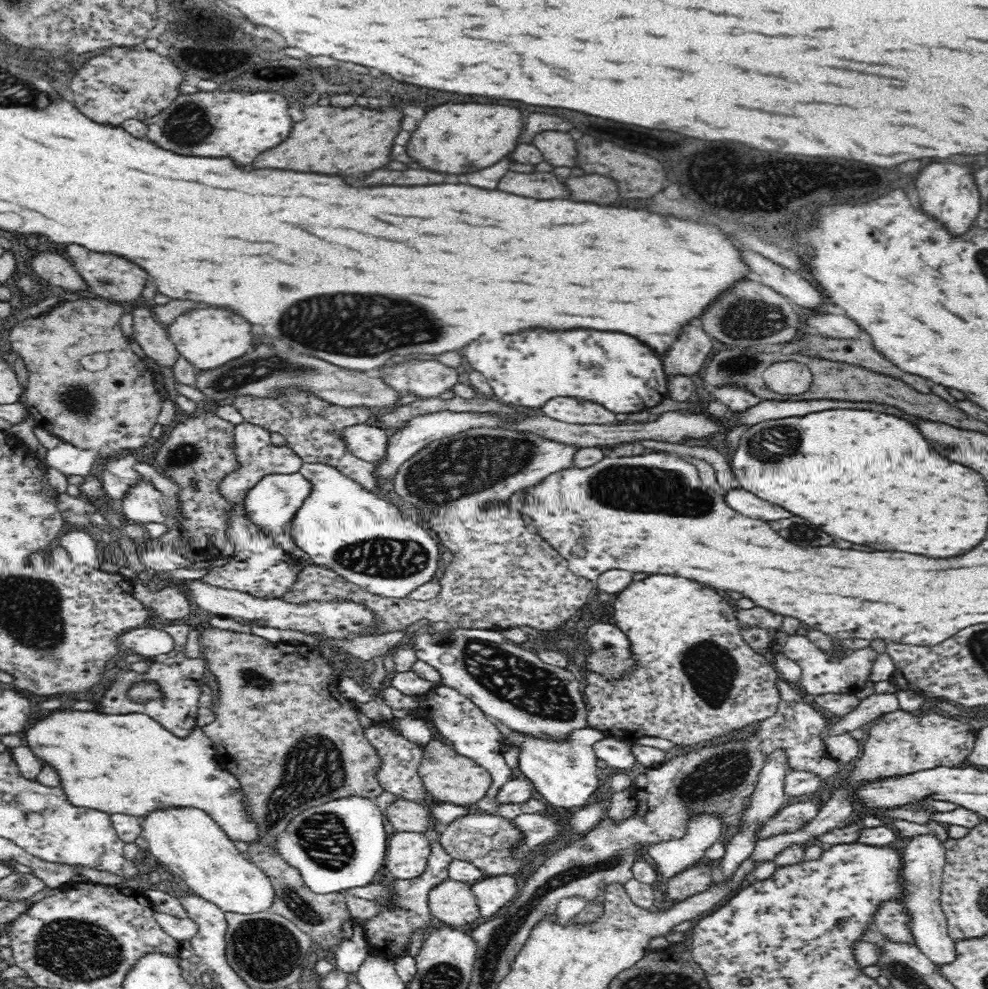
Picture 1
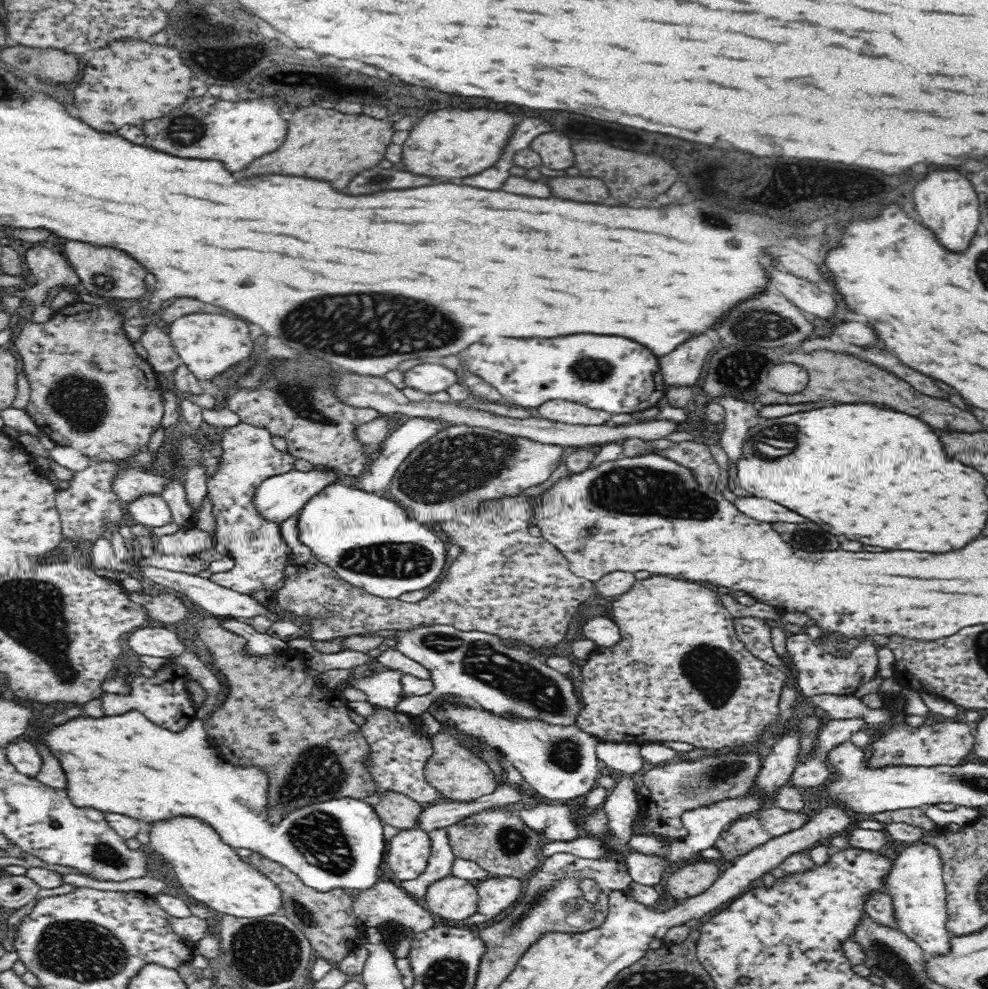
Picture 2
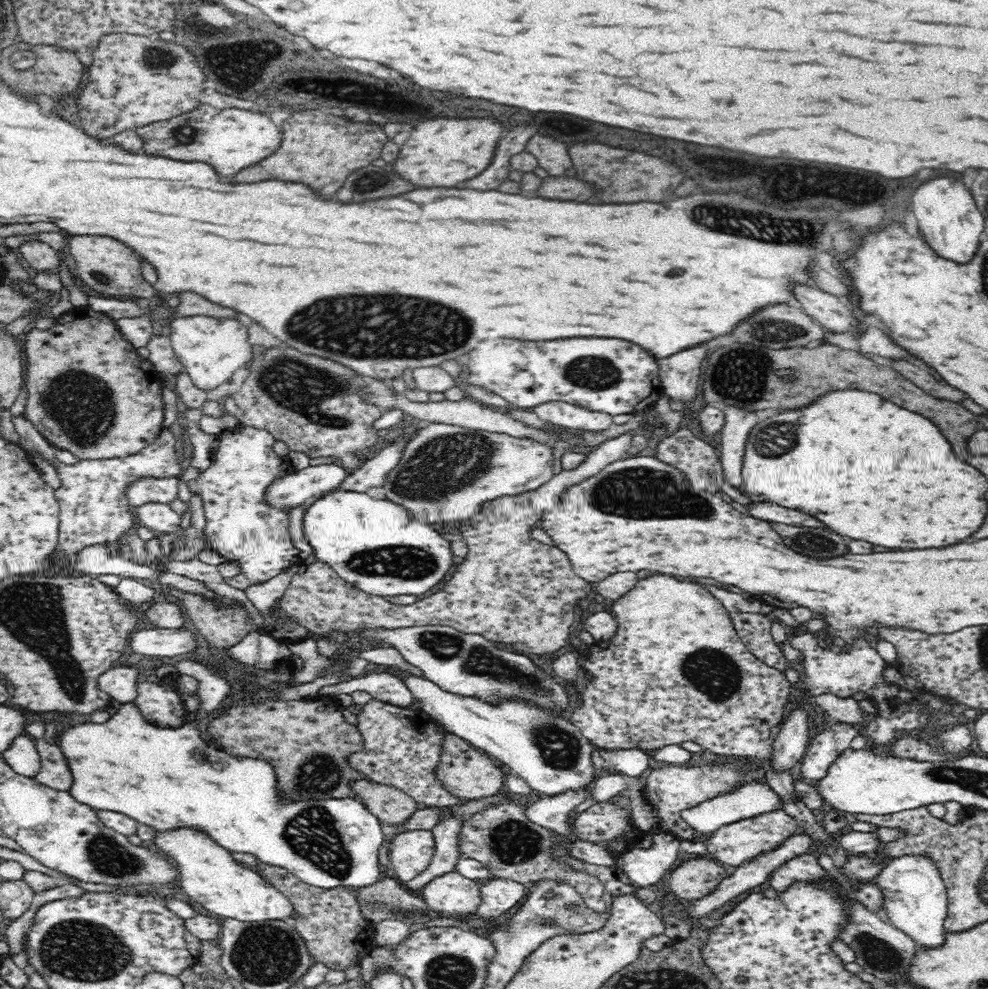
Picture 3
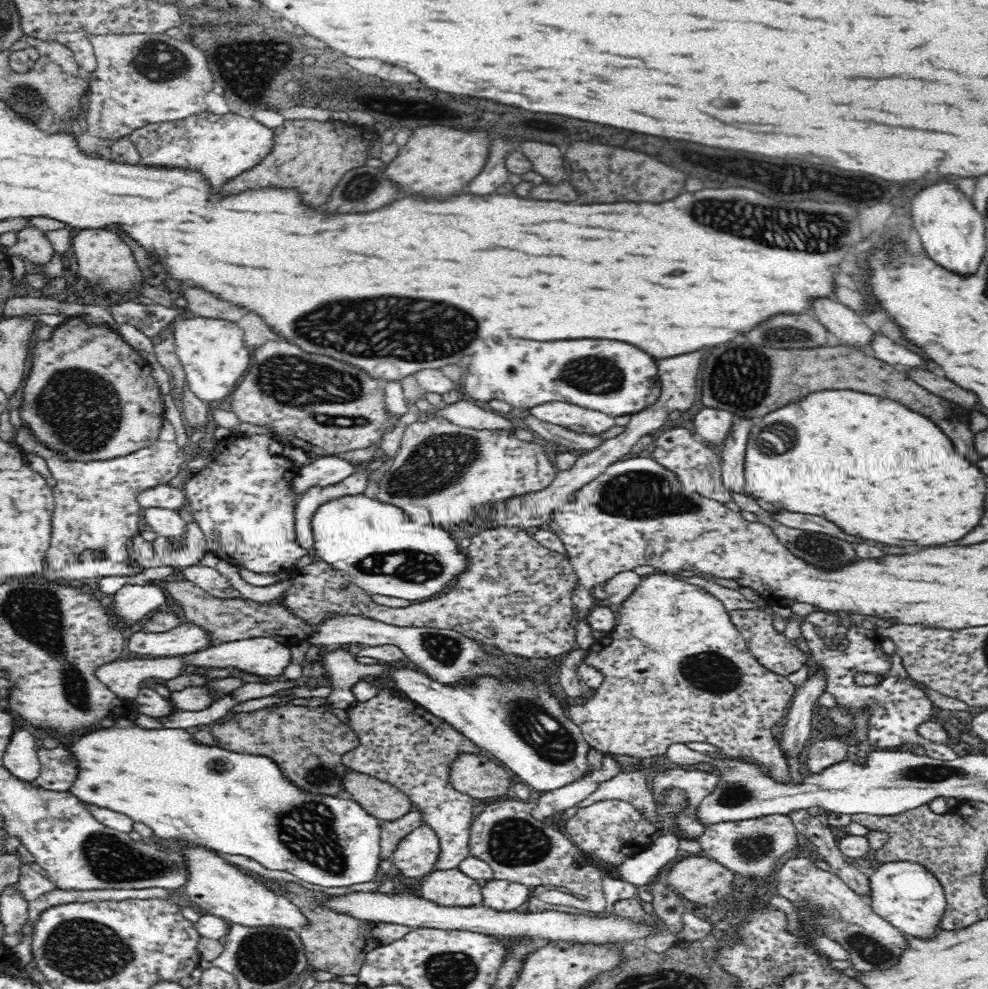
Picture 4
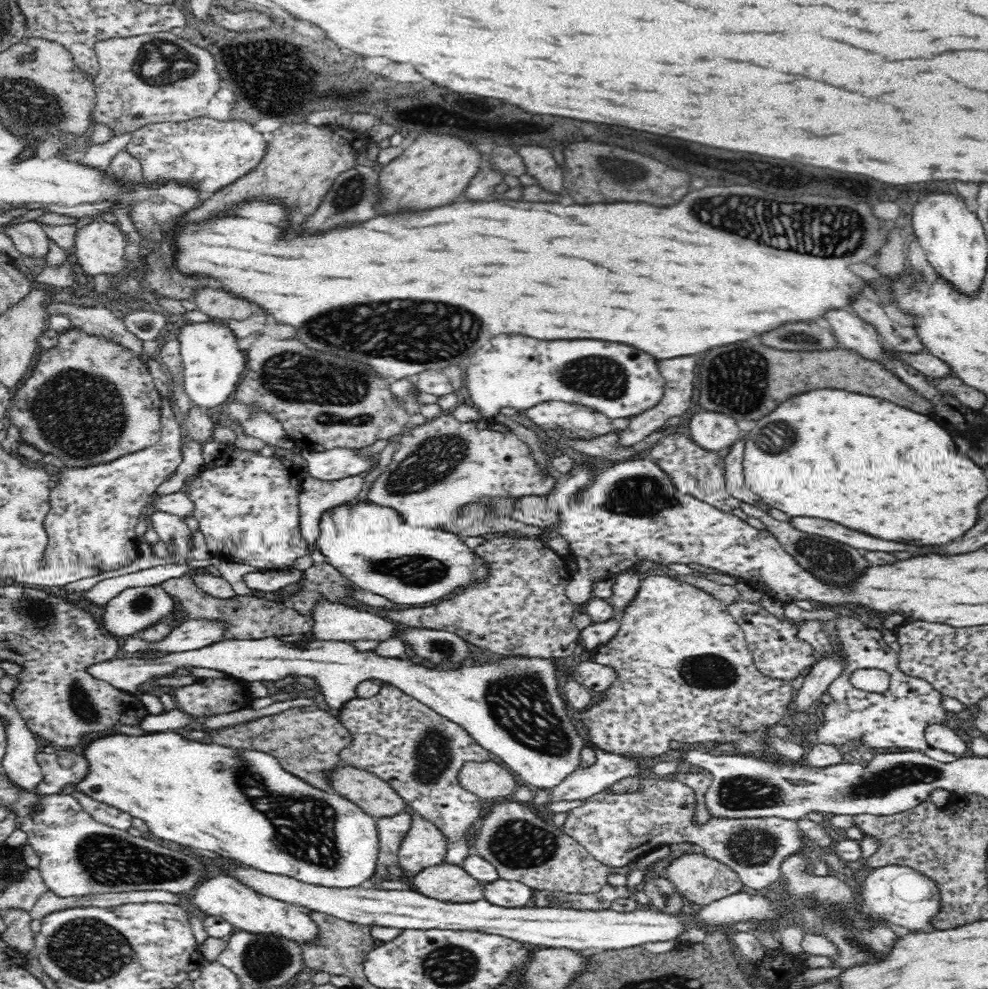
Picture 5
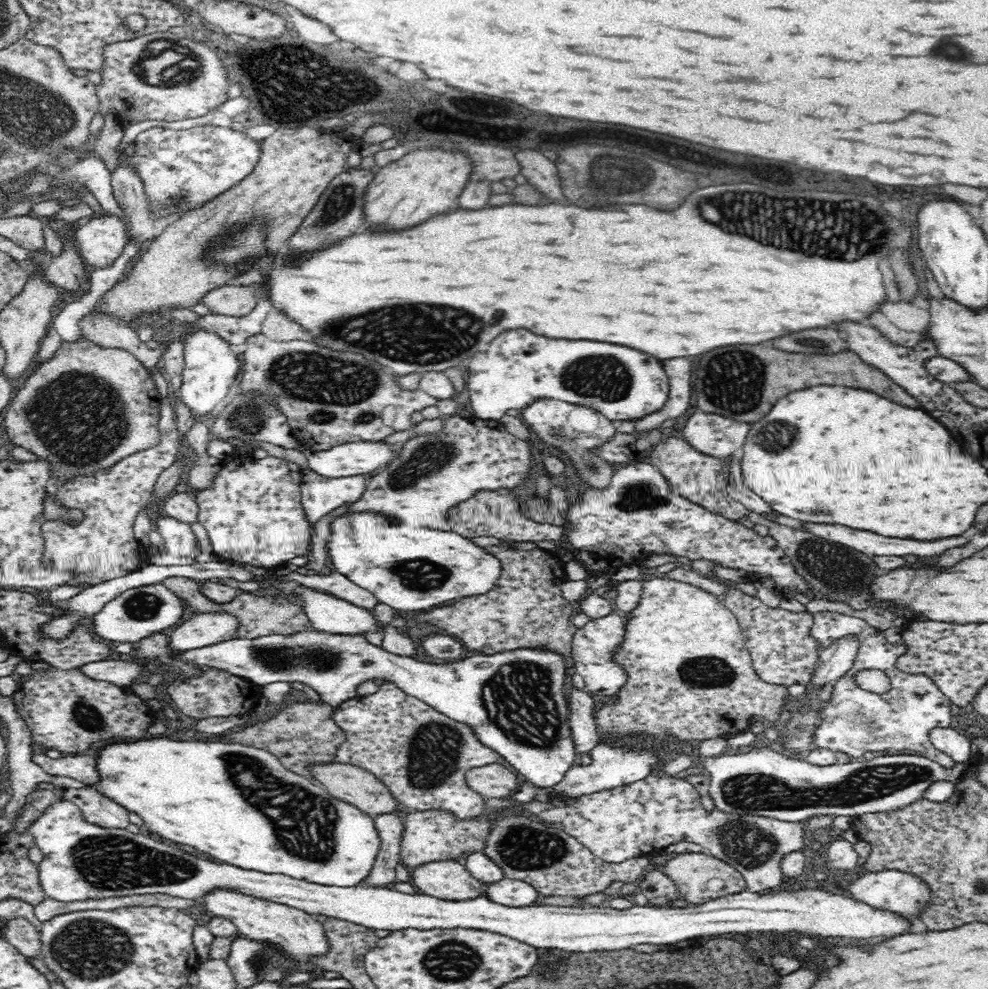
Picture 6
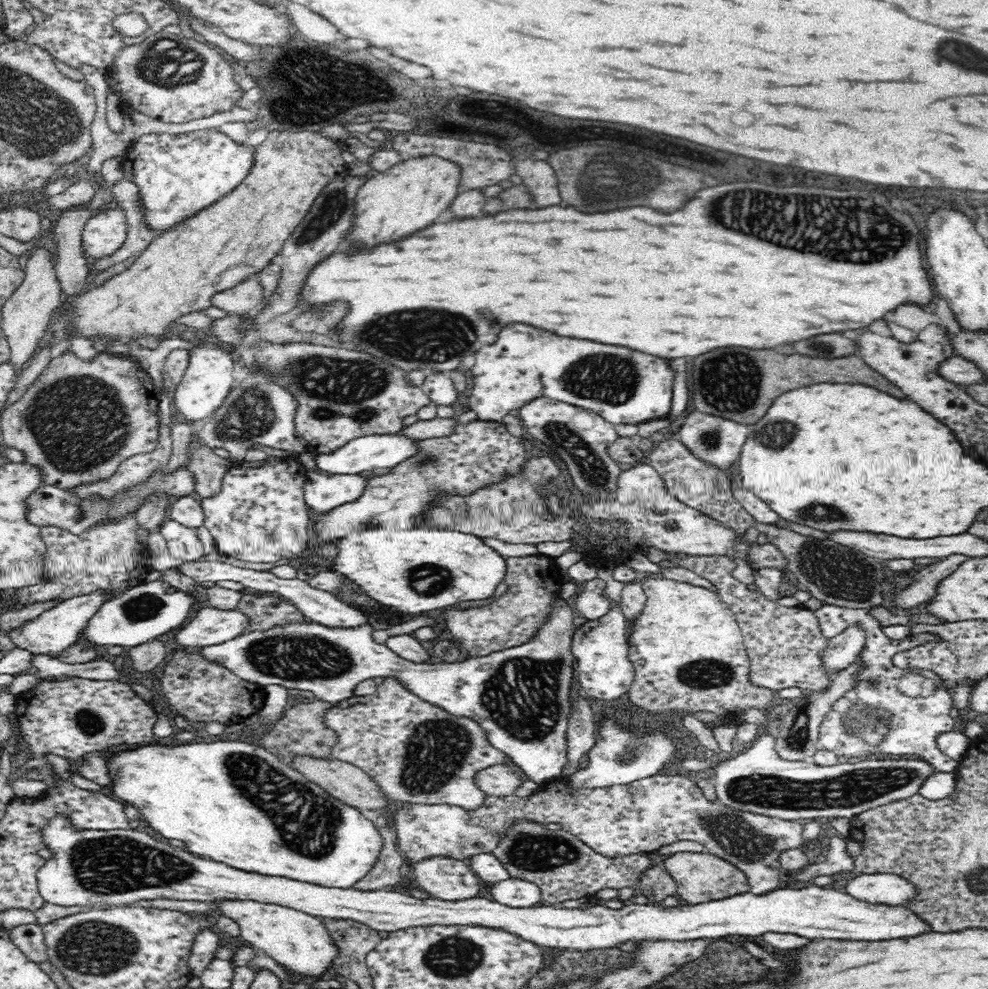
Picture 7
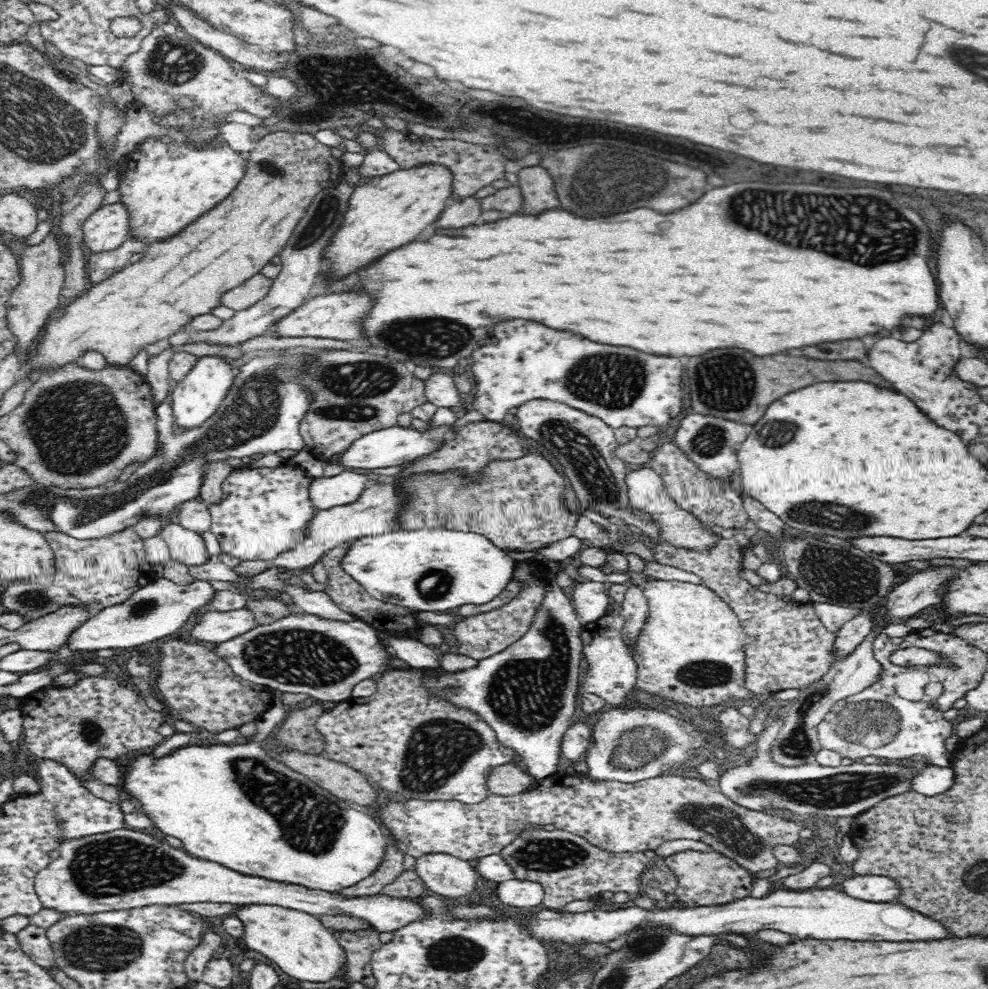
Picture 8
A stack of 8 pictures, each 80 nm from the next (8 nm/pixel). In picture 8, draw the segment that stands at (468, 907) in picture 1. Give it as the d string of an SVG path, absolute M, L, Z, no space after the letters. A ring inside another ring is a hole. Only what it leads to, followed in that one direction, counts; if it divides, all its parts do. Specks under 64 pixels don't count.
M443 852L419 856L415 862L415 871L433 894L443 898L468 896L478 882L473 863Z

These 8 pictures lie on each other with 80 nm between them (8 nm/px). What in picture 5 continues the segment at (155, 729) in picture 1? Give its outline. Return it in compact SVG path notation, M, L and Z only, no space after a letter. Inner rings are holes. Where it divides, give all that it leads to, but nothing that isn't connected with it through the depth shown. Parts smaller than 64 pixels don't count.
M162 731L158 733L146 733L142 735L112 734L96 742L92 742L86 751L80 752L90 761L90 773L87 778L76 786L66 787L65 792L72 792L76 789L88 793L91 798L104 802L109 806L114 806L133 818L141 819L148 826L151 834L156 838L163 840L172 840L178 844L184 844L187 849L210 850L226 860L236 862L240 867L253 868L261 873L280 874L296 878L301 882L312 885L322 885L325 887L350 888L370 883L374 872L375 864L379 851L379 834L374 817L364 813L356 804L346 801L346 798L338 796L336 793L328 794L330 790L320 790L315 786L310 786L302 778L296 777L286 770L282 770L279 760L272 754L266 754L260 750L246 750L226 746L220 746L212 742L211 744L203 742L193 742L186 737L174 733L173 731Z

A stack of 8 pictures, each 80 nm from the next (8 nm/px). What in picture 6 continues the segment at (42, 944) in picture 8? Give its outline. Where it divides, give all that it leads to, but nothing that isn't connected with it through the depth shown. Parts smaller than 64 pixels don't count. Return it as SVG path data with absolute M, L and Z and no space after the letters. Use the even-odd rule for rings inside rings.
M16 918L4 926L6 941L12 943L20 953L28 958L41 958L42 939L40 933L23 918Z

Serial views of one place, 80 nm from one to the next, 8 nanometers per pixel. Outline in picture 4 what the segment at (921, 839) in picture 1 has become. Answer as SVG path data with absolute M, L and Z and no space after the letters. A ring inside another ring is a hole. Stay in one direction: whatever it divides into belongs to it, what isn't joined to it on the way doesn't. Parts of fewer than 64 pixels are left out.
M888 862L878 867L868 878L869 908L893 924L905 936L933 937L937 922L945 911L945 894L940 883L928 870L911 862Z

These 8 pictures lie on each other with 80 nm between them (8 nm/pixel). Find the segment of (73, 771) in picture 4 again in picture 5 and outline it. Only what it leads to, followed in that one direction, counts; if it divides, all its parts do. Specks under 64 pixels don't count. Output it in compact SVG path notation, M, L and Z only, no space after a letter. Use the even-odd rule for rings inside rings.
M57 750L53 754L37 754L36 761L41 765L44 781L33 790L38 799L50 794L65 792L66 787L83 782L90 773L90 761L80 752Z

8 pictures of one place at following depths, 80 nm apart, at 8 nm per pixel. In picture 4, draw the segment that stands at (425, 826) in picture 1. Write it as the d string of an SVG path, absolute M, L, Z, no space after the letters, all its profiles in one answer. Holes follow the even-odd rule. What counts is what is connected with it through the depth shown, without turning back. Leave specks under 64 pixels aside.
M349 769L341 782L341 790L380 821L399 819L411 812L408 797L388 782Z

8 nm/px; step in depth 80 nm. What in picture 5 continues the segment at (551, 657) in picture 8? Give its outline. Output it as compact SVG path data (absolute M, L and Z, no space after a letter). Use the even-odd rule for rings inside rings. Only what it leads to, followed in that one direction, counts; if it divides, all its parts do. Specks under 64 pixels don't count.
M275 635L261 639L224 639L222 642L215 642L210 646L203 646L196 650L166 653L160 658L114 658L90 665L87 671L94 678L111 684L118 690L125 690L132 694L138 691L138 686L142 682L146 682L150 678L170 676L173 674L172 672L181 667L212 668L212 670L226 672L229 676L238 677L249 683L274 682L288 678L288 676L304 676L304 678L312 678L318 684L319 694L324 696L325 702L332 709L340 709L345 702L355 699L357 686L361 682L383 681L396 686L408 696L416 698L438 714L462 726L472 735L472 739L476 743L500 757L527 786L534 790L553 789L568 778L577 767L583 765L581 751L584 744L582 744L582 739L578 737L573 720L568 719L566 702L562 700L562 696L558 692L558 666L556 666L554 658L508 655L506 658L498 656L496 662L476 660L472 664L462 664L458 668L441 669L416 664L416 662L408 660L407 656L388 657L378 654L374 649L360 652L352 641L312 638L312 640L304 642L304 648L298 648L298 646L302 646L302 642L284 642L284 640L276 638Z

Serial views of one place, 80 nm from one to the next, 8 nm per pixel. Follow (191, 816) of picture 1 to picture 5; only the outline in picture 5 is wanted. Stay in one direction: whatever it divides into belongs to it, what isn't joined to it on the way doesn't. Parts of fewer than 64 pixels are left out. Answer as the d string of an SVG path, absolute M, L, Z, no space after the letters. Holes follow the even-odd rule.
M210 863L208 866L212 868L211 880L200 885L192 893L192 901L202 912L206 912L209 916L222 917L233 924L237 930L243 930L248 934L269 934L289 940L302 950L308 946L316 946L320 942L320 927L314 922L309 912L299 906L256 894L242 887L240 883L236 883L234 879L221 874L220 867Z

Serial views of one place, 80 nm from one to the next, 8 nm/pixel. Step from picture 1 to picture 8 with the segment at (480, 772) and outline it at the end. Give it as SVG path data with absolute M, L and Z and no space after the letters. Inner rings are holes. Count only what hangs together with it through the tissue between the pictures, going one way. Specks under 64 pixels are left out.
M514 763L496 768L490 775L488 790L497 795L514 796L529 789L537 781L527 770L518 768Z

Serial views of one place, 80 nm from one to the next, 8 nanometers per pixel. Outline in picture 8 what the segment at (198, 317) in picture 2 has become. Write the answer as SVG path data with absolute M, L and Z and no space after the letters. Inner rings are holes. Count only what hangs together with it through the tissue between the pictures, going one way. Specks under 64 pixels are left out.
M213 356L200 357L198 364L190 370L188 376L179 383L173 384L169 395L171 428L189 431L202 426L216 412L228 395L235 377L232 372L230 364L226 360Z

